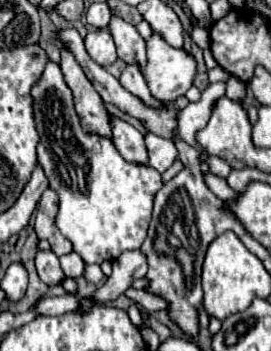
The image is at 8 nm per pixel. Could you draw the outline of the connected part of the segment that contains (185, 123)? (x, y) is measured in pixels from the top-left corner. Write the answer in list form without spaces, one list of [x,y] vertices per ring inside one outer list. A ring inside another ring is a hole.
[[[224,82],[206,86],[202,90],[202,96],[198,102],[190,102],[184,110],[180,110],[180,122],[178,122],[178,138],[180,140],[184,140],[190,146],[196,146],[196,132],[208,124],[214,104],[218,102],[218,98],[224,96],[224,92],[226,92]]]

